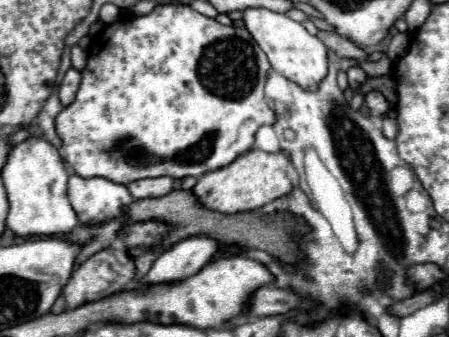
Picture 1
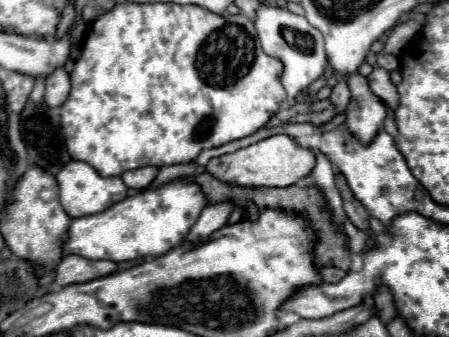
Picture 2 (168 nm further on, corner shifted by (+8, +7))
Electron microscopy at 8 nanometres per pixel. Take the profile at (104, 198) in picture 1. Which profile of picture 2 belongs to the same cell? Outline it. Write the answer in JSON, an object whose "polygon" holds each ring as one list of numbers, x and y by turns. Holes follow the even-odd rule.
{"polygon":[[70,160,56,174,56,180,58,180,58,186,60,186,60,202,62,202,62,208,66,210,66,214,70,218,82,218,82,216,90,216,90,214,100,214,100,212,108,210,112,204,124,200,126,198,126,192,128,192,128,188,124,186,122,178,118,178,118,176,104,178,90,164,76,162,76,160]]}

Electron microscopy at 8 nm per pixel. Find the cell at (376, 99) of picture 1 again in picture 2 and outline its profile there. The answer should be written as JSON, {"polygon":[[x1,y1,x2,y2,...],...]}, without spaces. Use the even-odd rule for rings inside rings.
{"polygon":[[374,68,372,74,368,76,368,84,370,84,372,94,376,94,376,96,378,96,382,102,386,102,390,108,396,108,396,106,398,106,398,92,396,92,396,86,390,82,388,70,384,70,384,68]]}

